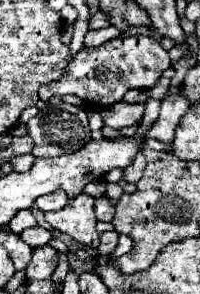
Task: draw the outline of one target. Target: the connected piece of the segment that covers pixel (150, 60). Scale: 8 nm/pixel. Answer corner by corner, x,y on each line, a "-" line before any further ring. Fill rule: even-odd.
133,35
127,39
119,39
119,41
109,41
95,49
83,47
73,57
71,65
65,71
65,77
45,85
41,93
43,93
43,99
47,99
47,95
53,97
53,95
71,93
103,109
103,107
109,107
121,101
129,89
151,89
159,81
161,73
169,67
171,67
169,53
153,37

